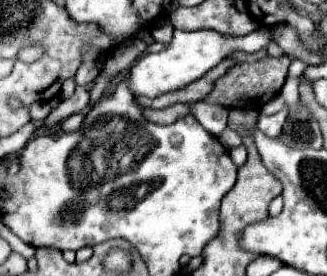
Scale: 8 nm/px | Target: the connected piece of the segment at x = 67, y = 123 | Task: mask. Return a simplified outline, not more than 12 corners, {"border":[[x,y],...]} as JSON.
{"border":[[83,113],[63,119],[61,131],[75,131],[83,121]]}

